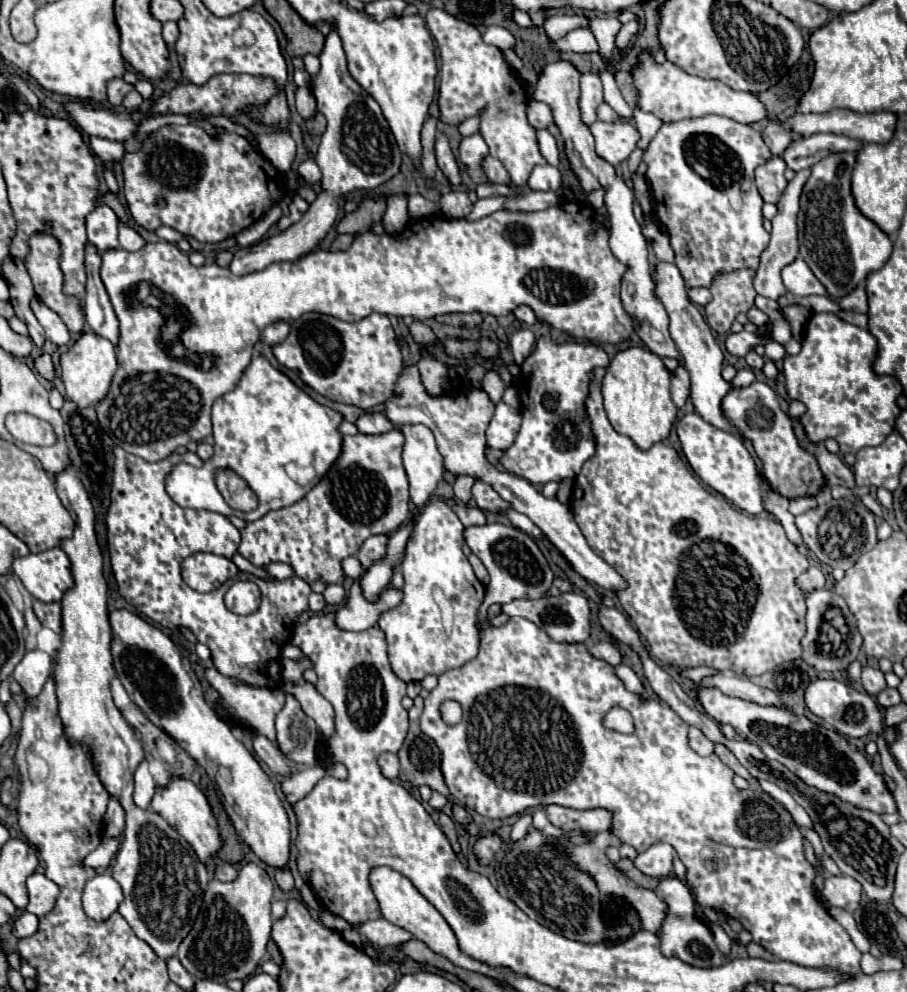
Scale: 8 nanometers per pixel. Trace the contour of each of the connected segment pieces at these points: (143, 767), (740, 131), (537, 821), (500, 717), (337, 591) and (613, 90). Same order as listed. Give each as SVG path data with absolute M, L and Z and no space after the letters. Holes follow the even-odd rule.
M143 760L139 764L139 768L135 770L135 792L133 792L133 800L139 808L147 808L153 794L155 794L155 780L147 768L147 760Z
M717 114L665 122L647 146L643 156L647 162L645 178L653 190L655 210L659 212L657 220L667 230L671 248L677 258L675 264L687 286L709 288L719 272L733 272L739 268L757 270L761 252L769 244L769 234L763 228L763 198L755 186L755 168L765 164L769 158L771 152L755 126L739 124Z
M539 808L539 810L533 812L533 826L539 828L539 830L543 830L543 832L547 832L547 834L551 834L551 836L563 836L563 834L565 834L563 830L557 830L557 828L549 822L547 812L545 812L543 808Z
M509 618L507 624L499 626L499 628L485 628L481 630L481 644L479 644L479 654L469 660L467 664L463 664L461 668L453 668L447 670L445 674L439 676L439 684L435 690L431 690L431 694L425 698L425 710L421 716L421 732L425 736L429 736L439 752L441 752L441 772L445 778L445 784L451 792L451 796L463 804L473 808L475 812L479 812L481 816L487 818L507 818L513 814L519 814L527 808L535 808L535 806L547 806L547 804L559 804L559 806L567 806L567 808L577 808L577 810L587 810L587 808L607 808L613 812L613 826L611 830L615 830L615 834L621 838L623 844L631 844L637 852L645 852L649 846L653 846L655 842L667 842L671 844L681 862L687 868L685 874L685 882L691 888L693 898L699 902L699 906L711 906L735 920L741 920L743 928L751 932L753 942L761 944L765 950L769 950L775 958L779 960L787 960L793 964L801 964L801 966L811 966L811 968L839 968L843 972L851 972L851 974L859 974L859 960L861 960L861 952L855 948L855 944L851 942L851 938L847 936L847 932L843 930L843 926L823 908L823 904L819 902L815 890L813 890L813 880L815 880L815 870L813 866L805 860L803 856L803 838L797 830L797 826L793 824L791 814L777 804L769 794L765 794L763 790L737 790L733 784L733 770L727 768L719 756L699 756L687 740L687 730L689 726L683 724L683 720L679 720L679 716L675 716L675 712L671 712L671 708L663 706L661 702L645 696L635 696L633 692L629 692L625 688L625 684L619 680L619 676L615 674L615 668L611 664L607 664L601 658L595 658L587 644L561 644L551 640L539 626L535 626L533 622L525 620L525 618ZM447 700L455 700L461 704L463 708L463 718L459 724L447 724L441 716L439 716L439 702L447 702ZM613 706L621 706L625 710L631 712L633 720L637 722L637 730L629 736L619 734L615 730L609 730L603 726L603 718L605 714L613 708Z
M327 584L323 596L329 604L341 604L341 600L345 598L345 590L341 584Z
M609 74L603 78L603 88L605 88L605 102L607 102L611 108L615 108L615 112L617 112L621 118L631 120L631 118L633 118L633 112L631 112L631 108L627 106L627 102L623 100L623 96L621 96L621 92L619 92L619 88L617 88L617 82L615 82Z

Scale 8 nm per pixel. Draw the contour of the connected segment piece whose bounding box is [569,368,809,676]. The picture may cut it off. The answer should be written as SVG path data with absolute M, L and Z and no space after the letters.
M597 368L595 370L595 378L591 382L591 392L587 398L587 412L591 418L591 426L595 432L595 442L597 442L597 452L591 460L587 460L587 464L583 464L581 472L575 478L575 488L573 488L573 498L571 498L571 512L575 516L575 522L579 524L587 544L591 546L591 550L601 556L607 564L615 566L615 570L623 576L623 580L627 582L627 588L617 590L617 598L623 606L623 610L627 612L627 616L631 618L633 626L637 628L637 632L641 634L643 640L647 640L649 644L649 652L653 658L661 660L667 666L711 666L717 670L733 670L735 674L741 676L757 676L763 672L769 672L771 668L789 662L789 660L797 660L801 656L801 646L799 640L805 634L805 600L803 600L803 592L797 584L797 576L801 576L807 568L809 568L809 560L797 552L797 548L787 540L783 526L779 524L779 520L773 518L765 518L765 516L749 516L743 514L741 510L735 510L725 496L709 490L707 486L703 486L693 472L687 468L687 464L679 458L679 454L675 452L673 446L669 446L667 442L655 442L649 450L641 450L629 436L621 436L609 422L605 410L603 410L603 400L601 400L601 388L599 388L599 380L603 378L605 368Z

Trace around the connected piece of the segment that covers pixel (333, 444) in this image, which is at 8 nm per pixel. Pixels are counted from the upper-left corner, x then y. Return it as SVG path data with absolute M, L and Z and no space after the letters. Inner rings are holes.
M255 354L235 390L223 394L213 404L211 420L215 454L201 468L175 466L167 476L167 492L183 508L205 508L223 516L239 516L247 522L257 520L271 510L299 502L339 460L343 448L339 432L343 416L317 404L281 370L271 366L263 354ZM287 466L297 466L297 480L287 474ZM217 468L235 470L253 488L259 496L257 510L237 512L223 504L223 496L215 486Z

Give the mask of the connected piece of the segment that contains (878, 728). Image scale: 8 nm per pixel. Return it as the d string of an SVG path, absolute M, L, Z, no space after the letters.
M815 680L805 690L805 704L807 708L831 724L839 734L849 738L863 738L867 734L881 734L883 732L883 714L873 696L867 692L859 692L853 686L847 686L839 680Z

